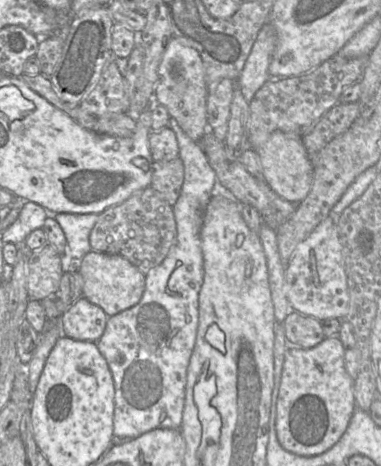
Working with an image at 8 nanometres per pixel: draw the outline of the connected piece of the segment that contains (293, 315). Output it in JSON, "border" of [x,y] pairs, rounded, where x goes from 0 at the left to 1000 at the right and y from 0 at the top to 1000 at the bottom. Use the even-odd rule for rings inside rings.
{"border":[[[769,665],[751,678],[743,700],[759,742],[808,749],[853,725],[843,689]]]}

